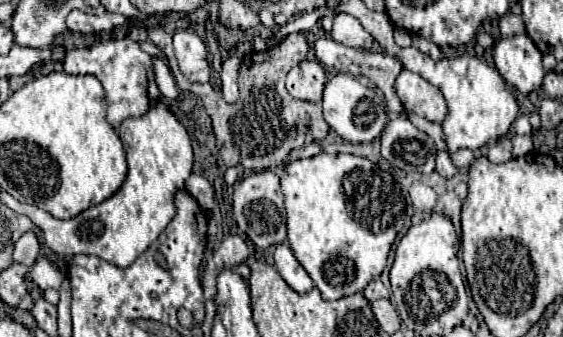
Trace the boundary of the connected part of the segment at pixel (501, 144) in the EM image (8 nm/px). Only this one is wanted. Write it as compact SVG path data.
M501 137L487 147L487 157L491 163L505 163L511 159L511 141L509 137Z

